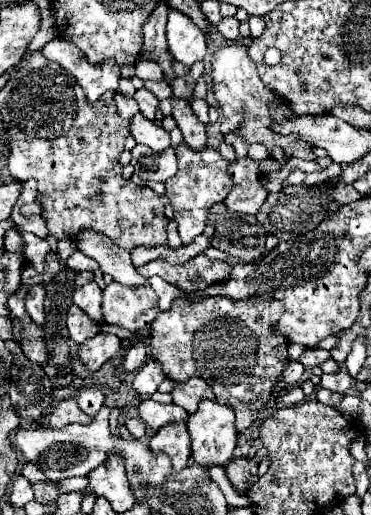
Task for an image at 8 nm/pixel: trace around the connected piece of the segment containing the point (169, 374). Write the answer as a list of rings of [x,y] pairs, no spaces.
[[[207,297],[201,301],[185,301],[175,299],[169,311],[159,313],[151,323],[151,337],[149,337],[149,355],[161,365],[167,379],[179,383],[187,381],[191,375],[201,377],[209,383],[215,393],[215,401],[227,403],[233,407],[237,417],[237,431],[247,429],[255,419],[259,409],[265,407],[277,377],[285,369],[289,355],[287,355],[287,341],[285,337],[277,337],[269,333],[273,321],[277,321],[283,313],[283,303],[279,301],[233,301],[229,297]]]

